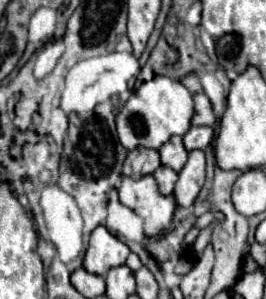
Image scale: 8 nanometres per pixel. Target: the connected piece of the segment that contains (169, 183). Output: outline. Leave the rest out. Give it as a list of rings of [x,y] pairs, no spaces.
[[[158,167],[154,171],[154,179],[158,181],[158,187],[160,187],[160,193],[162,195],[172,195],[174,191],[174,185],[176,185],[176,179],[178,179],[178,173],[170,167]]]

